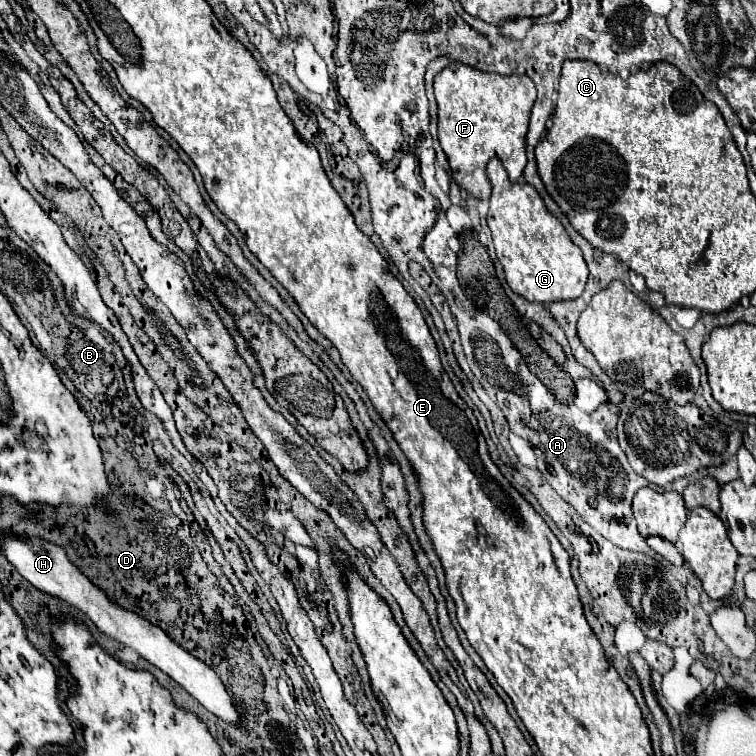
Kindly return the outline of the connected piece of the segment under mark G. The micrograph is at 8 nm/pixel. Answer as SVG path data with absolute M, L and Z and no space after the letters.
M498 159L488 163L488 177L492 181L488 227L508 285L524 299L538 303L580 297L588 279L586 261L562 223L546 209L538 191L526 183L510 183Z

